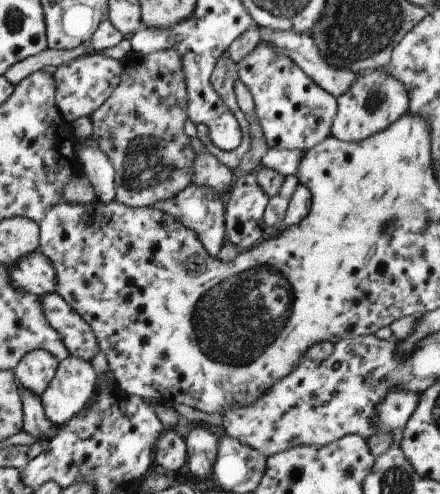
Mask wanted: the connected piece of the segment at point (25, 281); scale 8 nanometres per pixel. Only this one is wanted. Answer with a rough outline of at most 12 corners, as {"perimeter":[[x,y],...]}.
{"perimeter":[[40,250],[20,258],[10,282],[42,296],[56,290],[54,265]]}

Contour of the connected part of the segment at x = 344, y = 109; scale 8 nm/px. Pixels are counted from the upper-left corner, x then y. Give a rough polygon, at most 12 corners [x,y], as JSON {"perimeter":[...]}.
{"perimeter":[[362,71],[337,98],[331,135],[362,142],[400,120],[404,84]]}

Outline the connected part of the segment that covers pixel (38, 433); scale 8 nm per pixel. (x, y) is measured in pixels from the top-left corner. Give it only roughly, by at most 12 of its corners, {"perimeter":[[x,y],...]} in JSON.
{"perimeter":[[20,387],[23,431],[43,444],[56,436],[41,396]]}

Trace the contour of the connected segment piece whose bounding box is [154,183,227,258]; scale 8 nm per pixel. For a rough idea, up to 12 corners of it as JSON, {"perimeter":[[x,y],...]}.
{"perimeter":[[190,183],[154,206],[194,230],[212,258],[226,244],[225,199]]}

